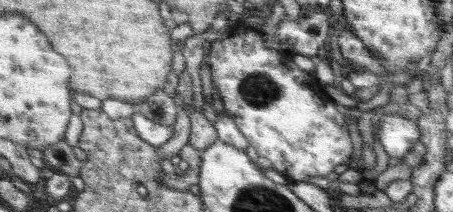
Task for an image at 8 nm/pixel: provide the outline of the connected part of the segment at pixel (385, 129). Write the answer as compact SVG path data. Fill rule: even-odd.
M395 113L383 116L379 124L376 131L384 151L392 161L401 161L402 155L406 155L420 137L416 127L418 123L412 123L412 120Z

